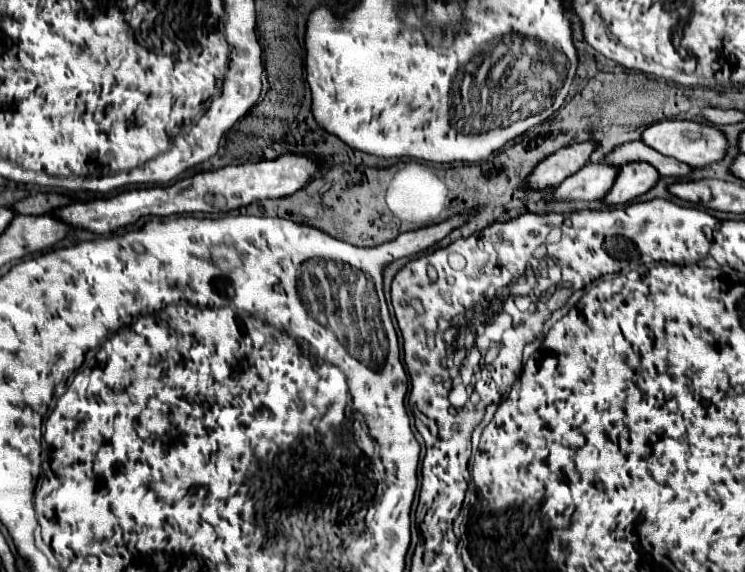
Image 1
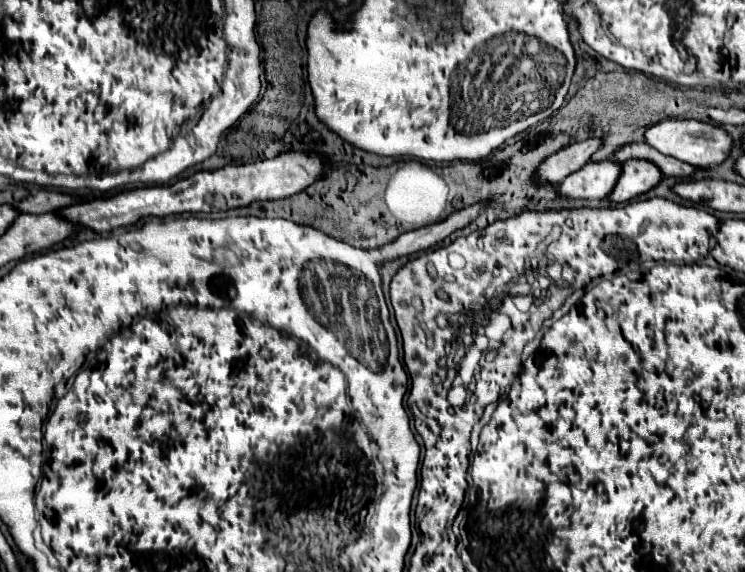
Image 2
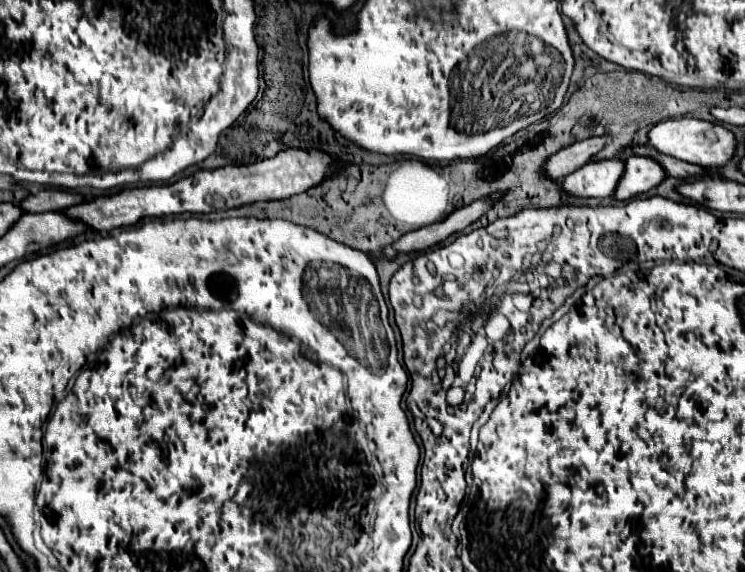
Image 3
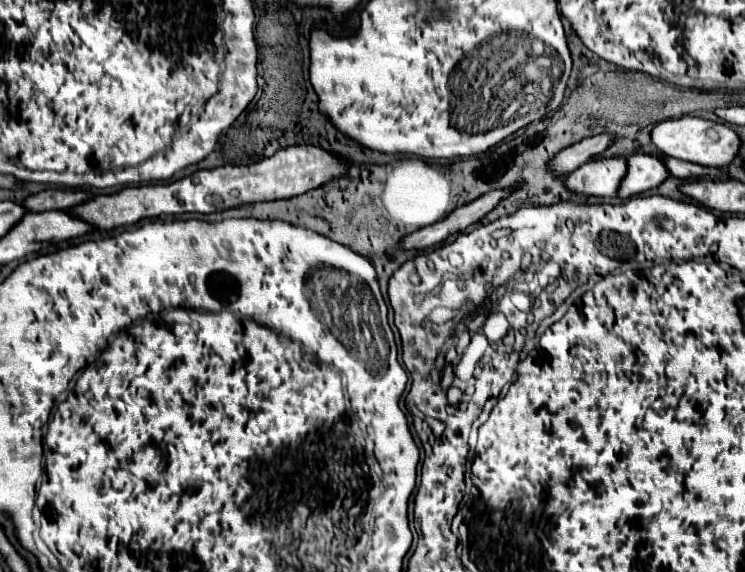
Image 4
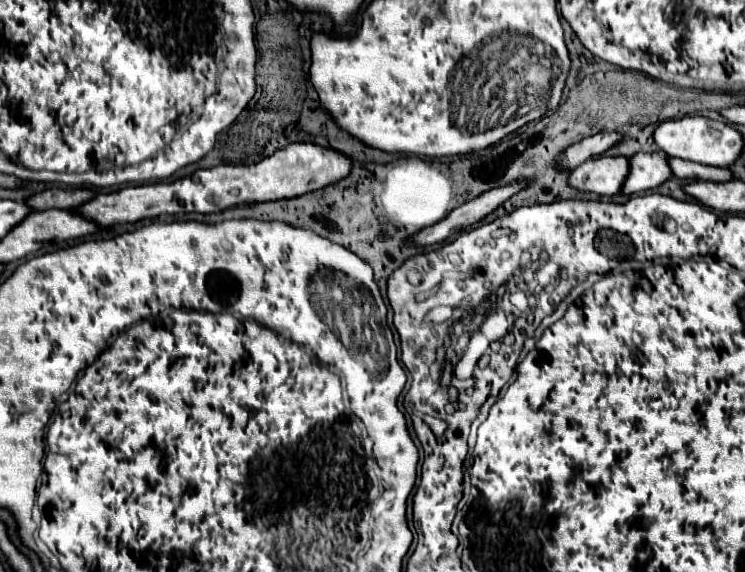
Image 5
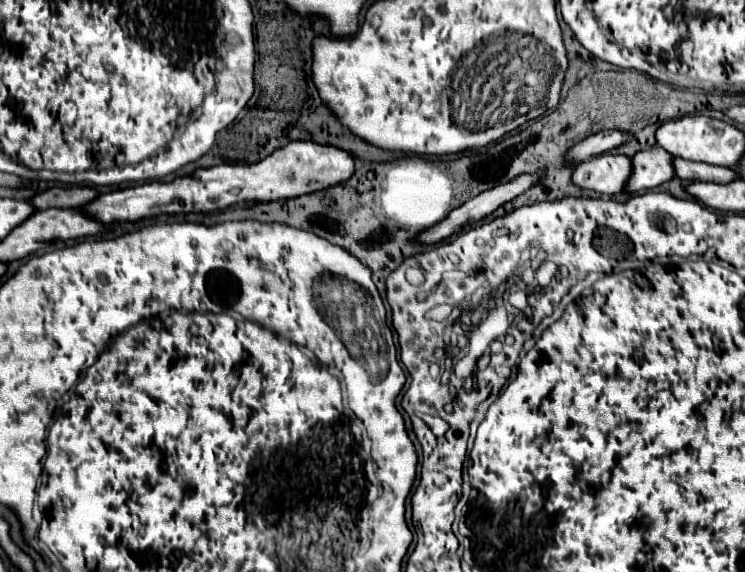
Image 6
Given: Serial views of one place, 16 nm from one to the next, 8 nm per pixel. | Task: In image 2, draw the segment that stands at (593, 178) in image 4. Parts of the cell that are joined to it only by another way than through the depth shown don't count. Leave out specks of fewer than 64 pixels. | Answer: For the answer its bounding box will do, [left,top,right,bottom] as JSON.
[558,162,620,200]

